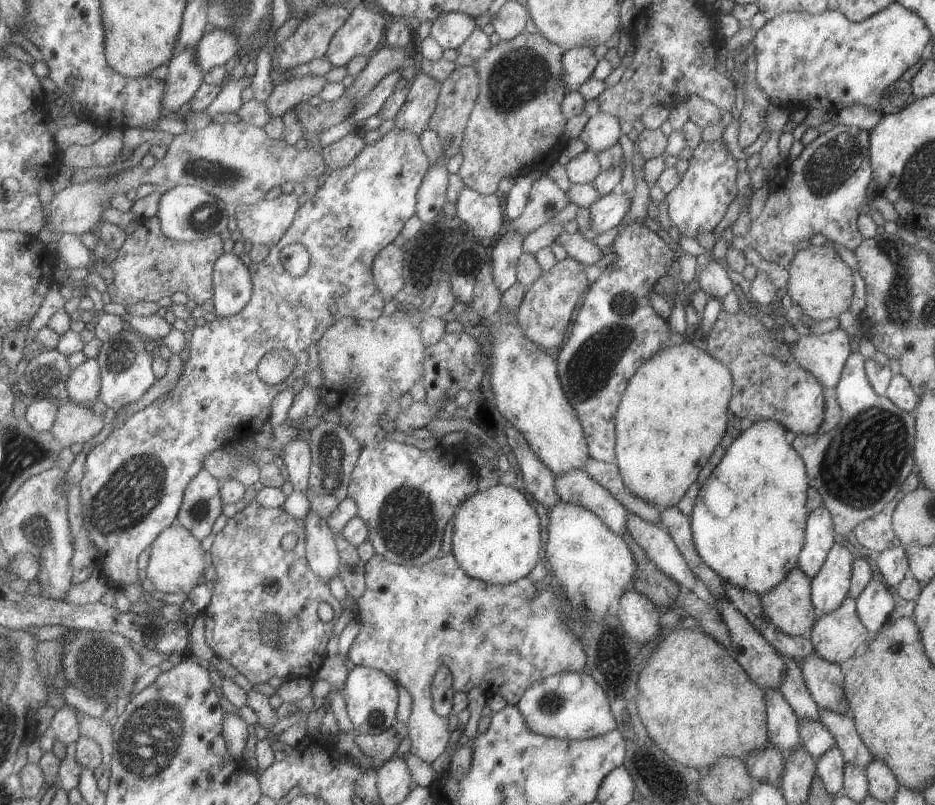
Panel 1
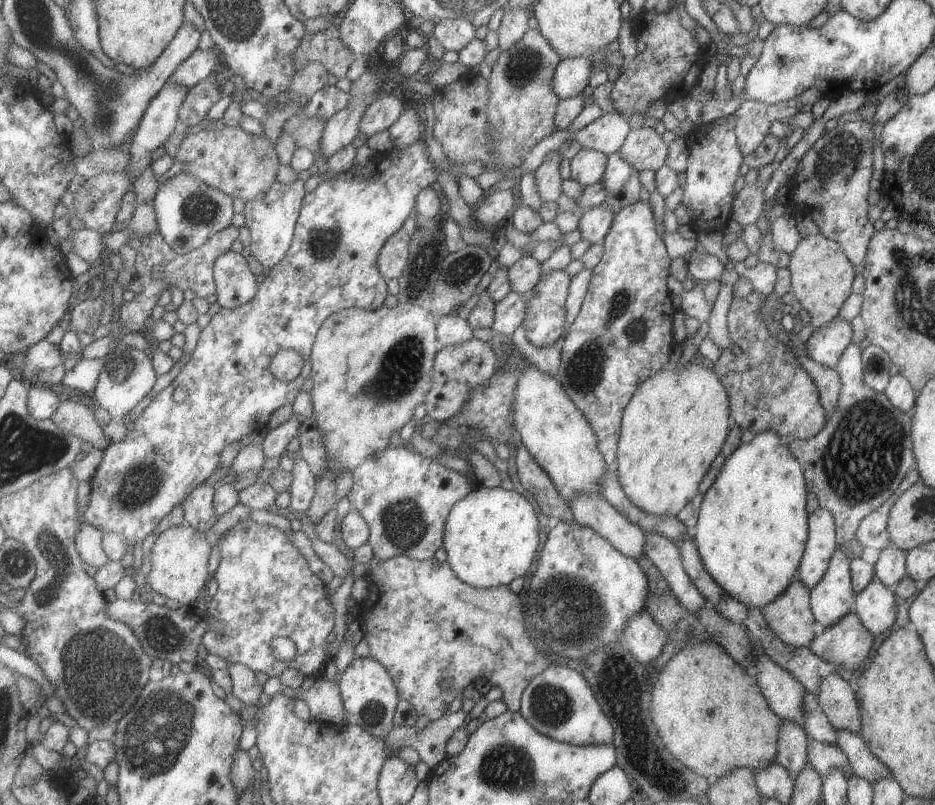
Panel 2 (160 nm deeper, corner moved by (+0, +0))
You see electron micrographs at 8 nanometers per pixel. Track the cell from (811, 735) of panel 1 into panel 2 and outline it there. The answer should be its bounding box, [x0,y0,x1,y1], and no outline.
[806,739,852,780]

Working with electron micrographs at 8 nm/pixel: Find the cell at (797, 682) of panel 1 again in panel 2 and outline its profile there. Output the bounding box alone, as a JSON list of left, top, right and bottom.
[803,692,836,747]

